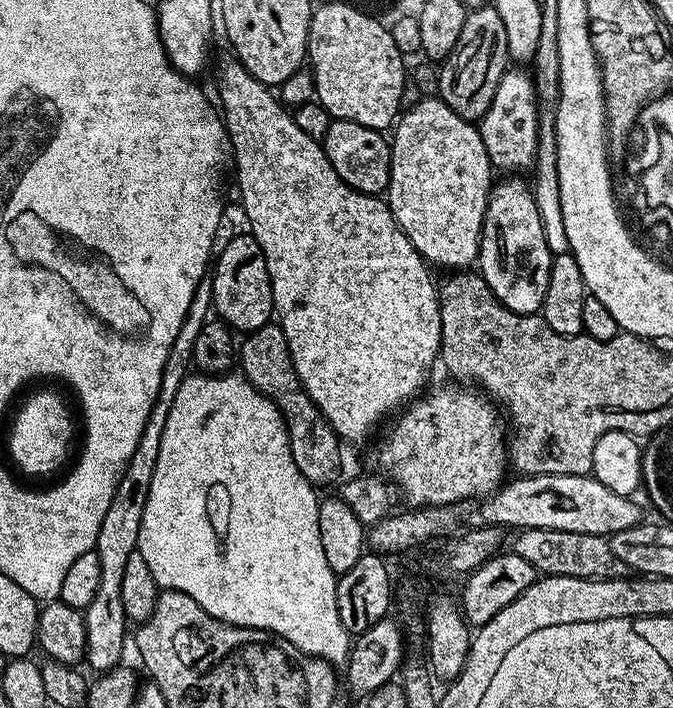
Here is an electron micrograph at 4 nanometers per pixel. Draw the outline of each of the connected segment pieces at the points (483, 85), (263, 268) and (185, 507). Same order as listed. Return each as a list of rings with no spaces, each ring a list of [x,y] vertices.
[[[495,6],[474,8],[465,15],[456,49],[443,61],[442,67],[439,99],[450,106],[458,118],[469,122],[480,121],[486,110],[490,110],[490,102],[494,102],[494,90],[498,90],[498,82],[502,82],[505,72],[510,68],[506,30],[502,27],[502,18],[498,18]]]
[[[237,234],[230,242],[226,242],[226,250],[222,250],[215,257],[214,269],[210,275],[215,315],[220,315],[221,317],[217,317],[229,329],[247,334],[273,319],[272,283],[266,258],[262,254],[262,246],[258,246],[251,234]]]
[[[228,370],[223,374],[189,374],[179,386],[174,404],[170,406],[170,414],[166,418],[166,426],[162,426],[162,443],[158,446],[154,478],[150,478],[146,510],[142,510],[142,530],[138,530],[136,551],[142,554],[142,558],[146,558],[146,566],[150,566],[150,574],[154,574],[157,588],[190,594],[190,598],[194,598],[194,602],[198,602],[198,606],[202,606],[206,614],[222,622],[273,632],[310,656],[319,656],[321,660],[327,660],[333,666],[343,665],[349,657],[350,634],[342,626],[342,618],[338,618],[338,576],[330,570],[330,562],[326,562],[326,553],[322,551],[322,534],[318,534],[320,500],[318,495],[316,496],[317,489],[304,477],[302,470],[298,470],[294,462],[288,425],[285,424],[276,403],[258,391],[239,371],[232,371]]]

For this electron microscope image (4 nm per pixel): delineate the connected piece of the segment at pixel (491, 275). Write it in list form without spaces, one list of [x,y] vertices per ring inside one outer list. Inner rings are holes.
[[[504,180],[498,184],[488,194],[488,208],[480,231],[478,271],[505,306],[531,316],[543,309],[553,254],[543,233],[533,189],[520,180]]]

